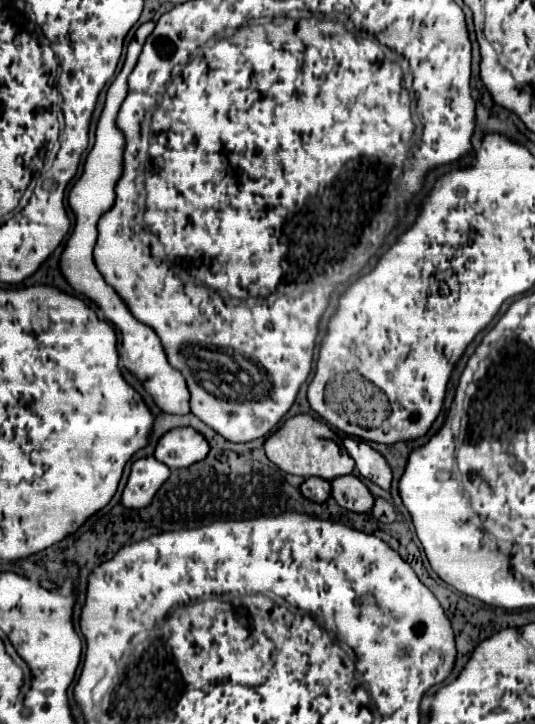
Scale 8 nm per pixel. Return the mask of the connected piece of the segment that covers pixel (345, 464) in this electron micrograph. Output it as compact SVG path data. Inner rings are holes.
M298 414L288 418L278 430L274 430L264 440L264 452L270 462L274 462L278 468L282 468L288 474L296 474L302 478L318 476L324 480L332 480L336 476L352 474L354 462L348 456L348 452L342 446L342 438L334 434L328 424L312 418L310 414ZM336 436L336 440L334 440Z

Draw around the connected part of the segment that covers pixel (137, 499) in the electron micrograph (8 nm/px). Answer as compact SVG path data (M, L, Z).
M138 458L132 464L122 504L126 508L144 508L152 502L152 496L162 486L162 482L170 476L170 468L166 464L160 464L156 458Z

